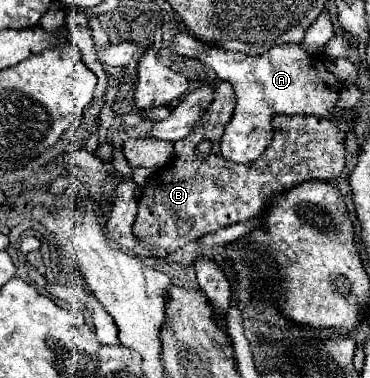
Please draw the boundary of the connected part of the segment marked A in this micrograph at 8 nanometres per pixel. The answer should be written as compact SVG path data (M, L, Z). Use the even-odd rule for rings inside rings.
M187 32L173 36L169 50L177 56L199 58L207 68L215 70L221 80L233 84L237 94L237 106L233 120L225 126L221 138L221 154L231 162L253 162L273 138L271 116L273 114L313 114L321 118L335 116L335 104L339 100L342 83L327 72L321 58L309 54L301 44L281 44L265 54L251 56L243 52L227 52L221 48L205 48L197 38Z

